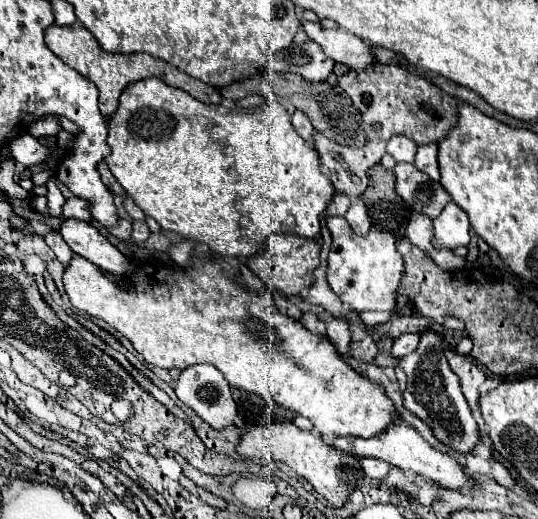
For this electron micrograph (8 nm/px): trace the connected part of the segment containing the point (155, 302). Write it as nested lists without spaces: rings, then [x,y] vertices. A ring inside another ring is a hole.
[[[196,253],[196,263],[194,263],[194,269],[180,269],[180,267],[162,267],[162,265],[140,265],[136,275],[130,277],[132,281],[132,289],[130,291],[124,291],[120,287],[116,287],[114,283],[110,283],[104,275],[102,275],[102,269],[98,269],[96,265],[92,265],[90,261],[86,261],[84,257],[80,255],[74,255],[72,263],[66,267],[66,273],[64,273],[64,287],[66,287],[66,293],[70,297],[70,303],[78,309],[78,311],[84,311],[92,317],[98,317],[102,321],[106,321],[108,325],[112,325],[116,331],[120,331],[124,337],[130,339],[130,343],[134,345],[134,349],[152,365],[156,367],[164,367],[164,369],[188,369],[190,365],[196,365],[196,363],[210,363],[214,365],[222,375],[224,379],[230,383],[230,387],[240,387],[248,393],[254,393],[261,397],[269,406],[278,405],[284,407],[284,409],[292,409],[294,413],[310,419],[314,423],[314,427],[322,433],[322,435],[358,435],[358,437],[374,437],[374,435],[380,435],[380,431],[386,431],[388,427],[392,427],[392,423],[398,423],[400,421],[400,415],[394,407],[394,403],[390,401],[390,397],[386,395],[384,387],[380,383],[374,383],[370,381],[366,375],[350,369],[350,365],[338,355],[336,347],[330,343],[328,337],[322,337],[322,335],[314,335],[310,333],[300,321],[294,321],[286,315],[282,315],[274,303],[272,297],[260,297],[244,287],[240,287],[236,283],[236,275],[238,275],[238,269],[228,265],[226,261],[212,261],[208,259],[204,253]],[[274,333],[276,333],[276,357],[266,357],[270,351],[272,351],[272,339],[274,339]]]

